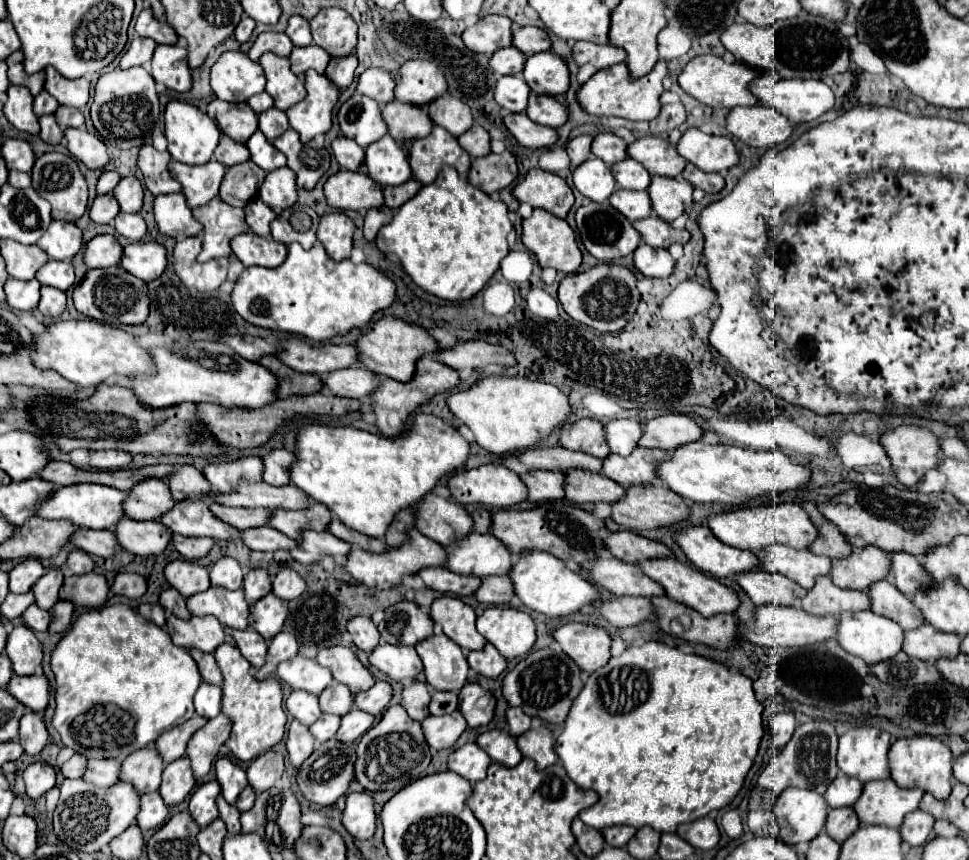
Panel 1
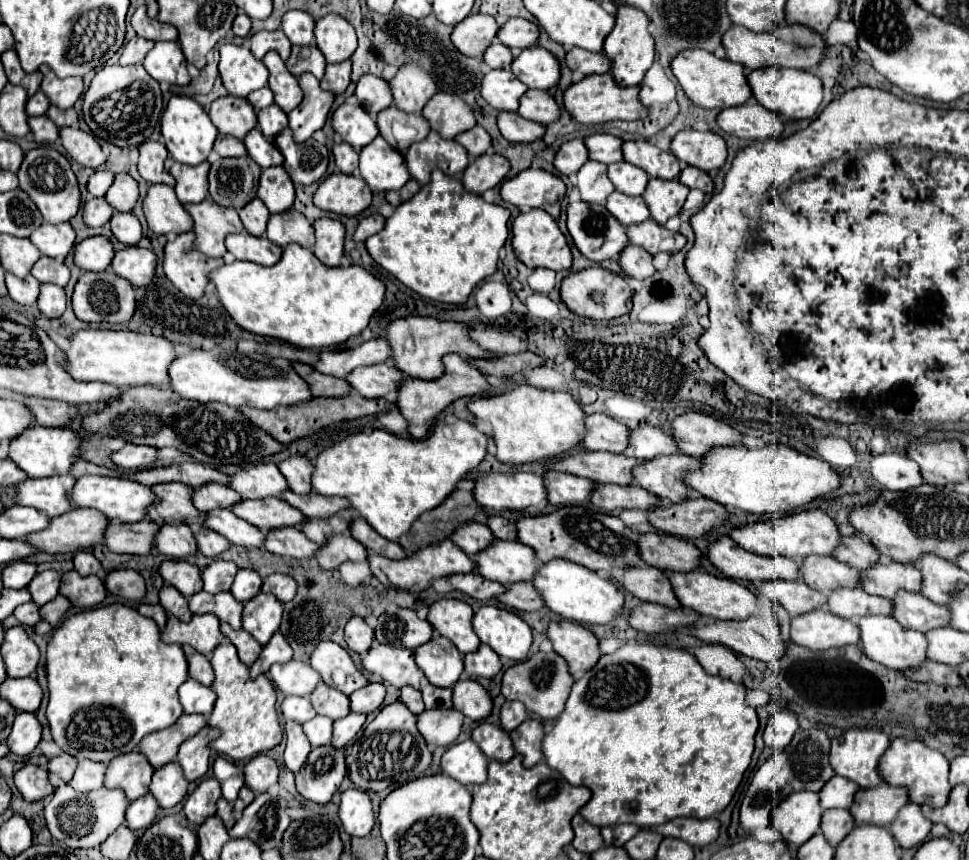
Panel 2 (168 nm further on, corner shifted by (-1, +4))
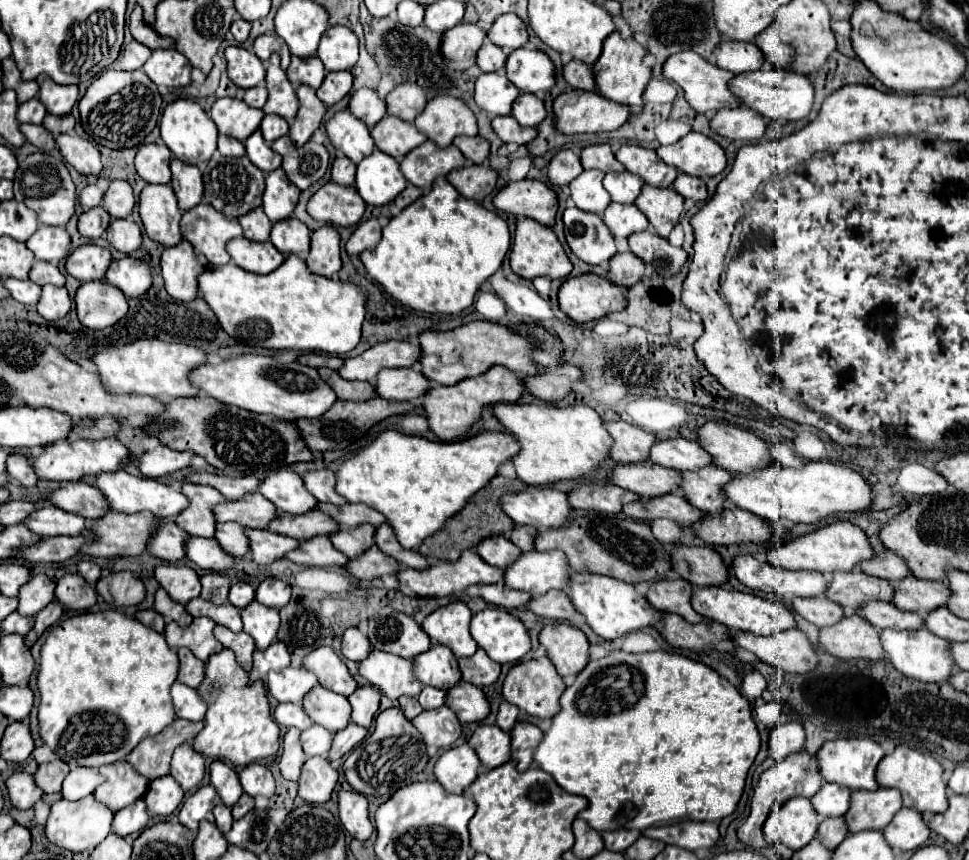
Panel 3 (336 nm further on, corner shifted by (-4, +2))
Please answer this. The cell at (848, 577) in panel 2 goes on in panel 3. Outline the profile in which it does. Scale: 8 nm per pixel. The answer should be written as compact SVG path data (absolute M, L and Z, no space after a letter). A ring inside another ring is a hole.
M855 569L853 573L833 573L825 595L841 607L861 609L869 601L891 601L893 587L885 579Z

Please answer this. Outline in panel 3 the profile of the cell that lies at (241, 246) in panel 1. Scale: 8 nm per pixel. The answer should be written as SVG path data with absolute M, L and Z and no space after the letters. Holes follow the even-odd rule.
M237 237L229 241L227 253L231 255L235 265L239 265L241 269L249 273L257 273L257 275L267 275L285 261L285 257L275 249L271 241L255 243L245 237Z

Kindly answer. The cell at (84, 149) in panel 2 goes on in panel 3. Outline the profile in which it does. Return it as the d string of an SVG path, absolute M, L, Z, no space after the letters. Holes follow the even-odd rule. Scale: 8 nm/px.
M63 133L55 137L55 143L63 155L63 159L73 165L81 175L99 175L103 165L101 165L101 155L97 147L85 139L81 139L75 133Z

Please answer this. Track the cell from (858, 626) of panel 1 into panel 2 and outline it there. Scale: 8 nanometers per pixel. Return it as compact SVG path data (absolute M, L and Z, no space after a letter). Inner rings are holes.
M866 615L858 619L860 629L860 645L864 653L872 659L890 667L894 671L904 671L906 667L916 667L918 663L926 661L926 637L924 633L904 629L894 617L890 615Z

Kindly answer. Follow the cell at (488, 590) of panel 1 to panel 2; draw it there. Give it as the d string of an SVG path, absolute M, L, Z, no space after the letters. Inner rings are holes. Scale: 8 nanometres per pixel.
M520 581L508 583L506 591L500 593L496 599L518 611L536 611L536 609L544 607L538 591L534 591L534 587L530 583L520 583Z

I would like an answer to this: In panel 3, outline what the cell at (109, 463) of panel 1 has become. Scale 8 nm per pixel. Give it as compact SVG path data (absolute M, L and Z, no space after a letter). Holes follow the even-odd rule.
M157 447L141 457L139 469L145 477L157 479L157 477L165 477L189 467L193 457L195 457L193 451L175 451L169 447Z

